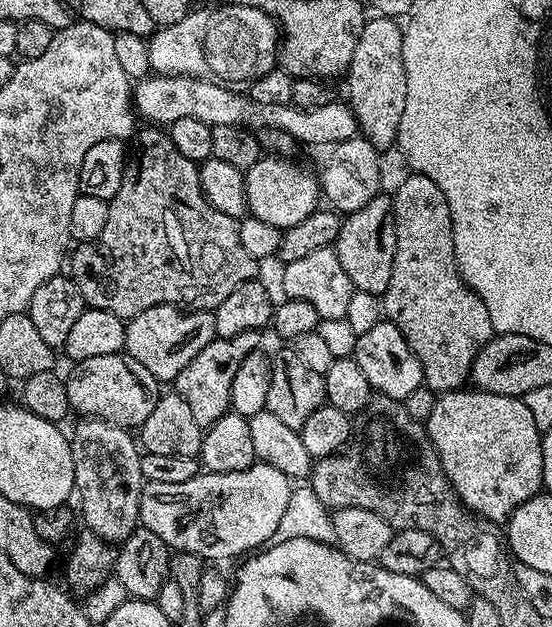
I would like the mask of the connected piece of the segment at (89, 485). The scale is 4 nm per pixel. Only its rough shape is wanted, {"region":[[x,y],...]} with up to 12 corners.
{"region":[[109,420],[70,433],[78,515],[118,546],[140,527],[141,448]]}

